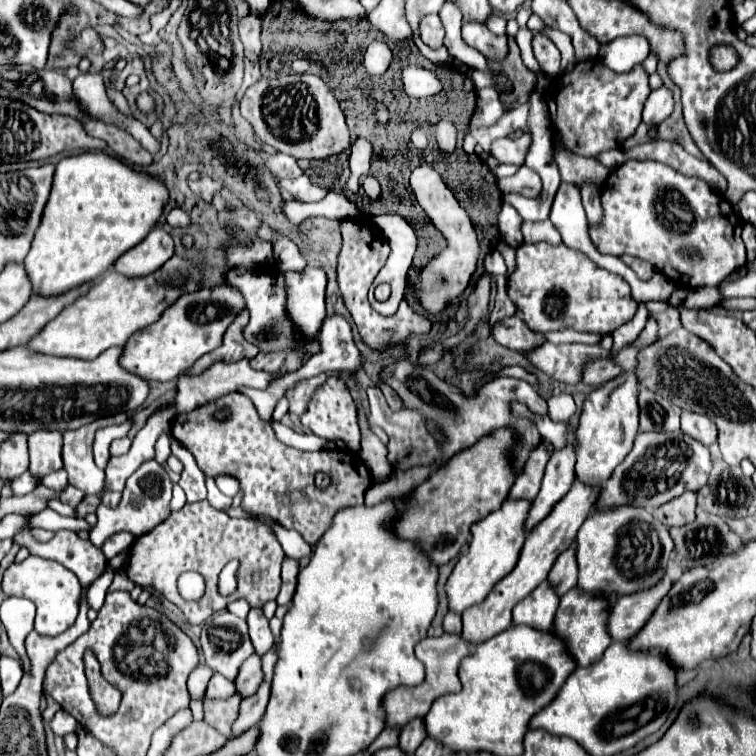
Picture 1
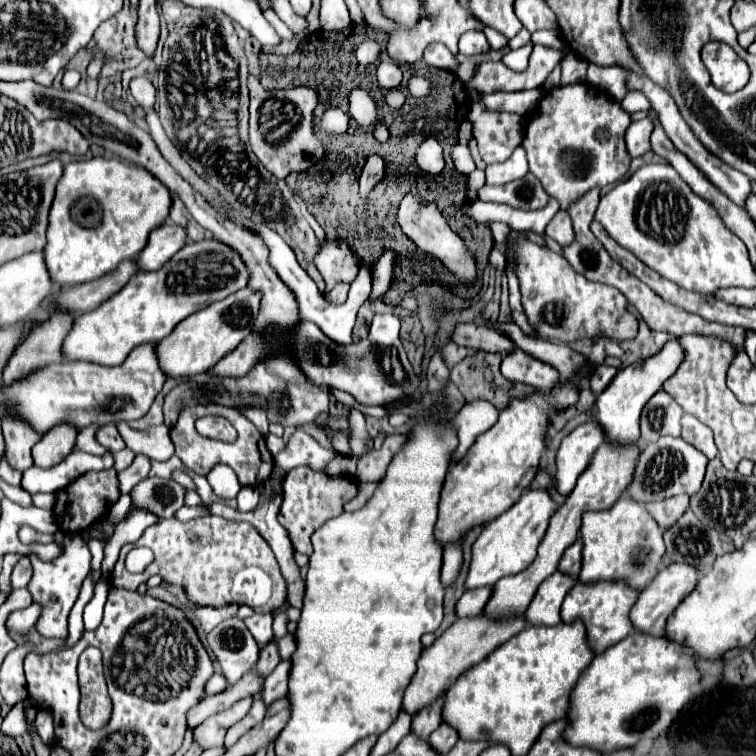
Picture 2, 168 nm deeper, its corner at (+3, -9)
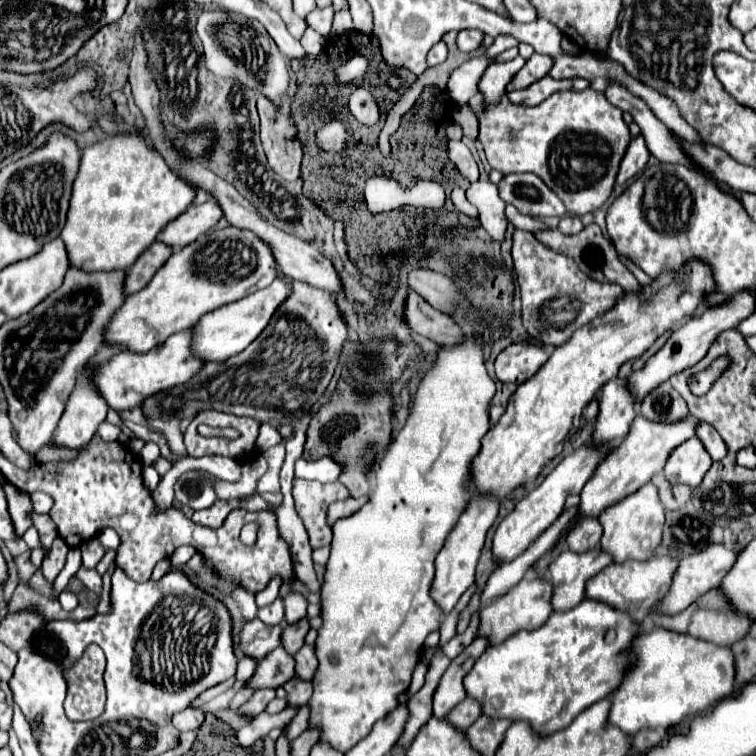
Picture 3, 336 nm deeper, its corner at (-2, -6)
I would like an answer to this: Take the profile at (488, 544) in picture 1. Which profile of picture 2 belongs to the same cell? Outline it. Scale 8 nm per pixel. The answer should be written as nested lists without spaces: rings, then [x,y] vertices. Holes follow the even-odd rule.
[[[543,489],[525,491],[519,501],[507,509],[503,515],[493,519],[491,523],[483,525],[481,535],[473,543],[473,559],[469,565],[469,575],[465,579],[465,589],[479,589],[479,587],[493,587],[499,579],[521,573],[529,567],[529,563],[537,555],[539,541],[545,535],[549,517],[555,513],[557,503],[547,495]]]

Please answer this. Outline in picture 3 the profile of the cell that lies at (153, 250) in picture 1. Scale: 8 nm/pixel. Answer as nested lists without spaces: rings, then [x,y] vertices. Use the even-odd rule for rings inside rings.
[[[214,200],[198,206],[190,206],[184,214],[174,218],[164,228],[164,232],[160,232],[158,240],[164,240],[164,244],[172,244],[174,248],[188,246],[198,236],[206,234],[212,226],[216,226],[220,218],[222,218],[222,210]]]

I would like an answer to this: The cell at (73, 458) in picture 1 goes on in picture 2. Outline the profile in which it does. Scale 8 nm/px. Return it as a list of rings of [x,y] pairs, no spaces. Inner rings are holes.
[[[103,425],[99,431],[97,431],[97,441],[105,447],[109,447],[111,451],[121,451],[125,447],[123,439],[121,439],[121,433],[115,425]]]

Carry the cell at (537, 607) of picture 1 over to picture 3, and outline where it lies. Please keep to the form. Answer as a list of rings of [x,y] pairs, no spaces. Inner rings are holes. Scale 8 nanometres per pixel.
[[[600,546],[582,554],[564,548],[560,556],[548,566],[554,584],[554,610],[564,612],[578,606],[586,598],[586,582],[594,578],[600,570],[604,570],[608,564],[612,564],[612,556]]]

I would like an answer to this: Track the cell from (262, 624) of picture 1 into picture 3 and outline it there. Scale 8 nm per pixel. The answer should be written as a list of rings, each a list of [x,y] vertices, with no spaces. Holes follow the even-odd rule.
[[[276,598],[272,604],[264,606],[258,610],[258,618],[264,622],[264,624],[280,624],[280,620],[284,620],[284,602],[282,598]]]

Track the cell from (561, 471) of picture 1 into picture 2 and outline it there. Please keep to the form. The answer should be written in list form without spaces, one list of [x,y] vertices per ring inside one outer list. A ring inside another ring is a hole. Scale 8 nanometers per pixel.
[[[595,421],[579,425],[561,441],[561,447],[557,451],[555,487],[563,497],[571,493],[577,477],[583,473],[591,455],[603,441],[603,431]]]

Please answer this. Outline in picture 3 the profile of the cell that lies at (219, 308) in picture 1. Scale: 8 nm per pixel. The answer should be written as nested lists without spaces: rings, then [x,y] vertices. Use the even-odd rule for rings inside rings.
[[[276,278],[268,288],[256,290],[252,296],[246,296],[244,300],[236,300],[236,304],[226,304],[216,312],[208,312],[208,316],[204,316],[204,320],[200,320],[200,324],[194,330],[194,352],[208,362],[220,362],[234,354],[240,354],[252,340],[258,338],[258,334],[268,326],[276,308],[290,294],[290,284],[284,278]]]

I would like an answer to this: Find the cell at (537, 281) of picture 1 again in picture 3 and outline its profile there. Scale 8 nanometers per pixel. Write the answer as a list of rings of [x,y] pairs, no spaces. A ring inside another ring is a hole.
[[[524,230],[514,234],[512,258],[522,294],[522,324],[530,340],[544,346],[556,348],[564,344],[580,326],[608,312],[616,304],[616,298],[624,292],[618,284],[596,282],[584,276],[572,258],[548,250],[530,232]]]

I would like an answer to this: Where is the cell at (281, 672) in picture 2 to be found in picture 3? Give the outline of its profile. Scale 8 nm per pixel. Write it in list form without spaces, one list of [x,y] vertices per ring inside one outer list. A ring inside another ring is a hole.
[[[306,644],[300,652],[294,654],[294,658],[296,658],[296,676],[300,676],[302,680],[310,680],[318,668],[314,644]]]

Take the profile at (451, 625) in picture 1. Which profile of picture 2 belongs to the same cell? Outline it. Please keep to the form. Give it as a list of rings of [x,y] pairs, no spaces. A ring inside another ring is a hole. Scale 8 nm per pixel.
[[[483,587],[483,591],[465,591],[463,597],[455,605],[457,617],[475,617],[483,611],[487,599],[491,595],[491,587]]]

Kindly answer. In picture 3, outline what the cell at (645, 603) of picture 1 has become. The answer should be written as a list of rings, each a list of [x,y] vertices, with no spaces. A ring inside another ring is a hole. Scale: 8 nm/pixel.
[[[710,544],[708,548],[704,548],[704,552],[696,552],[688,558],[682,558],[668,594],[660,600],[664,604],[664,612],[682,612],[684,608],[688,608],[688,604],[692,604],[692,600],[696,600],[696,596],[700,596],[700,592],[716,588],[716,584],[720,584],[720,580],[734,566],[736,556],[738,556],[736,548],[726,548],[724,544]]]

